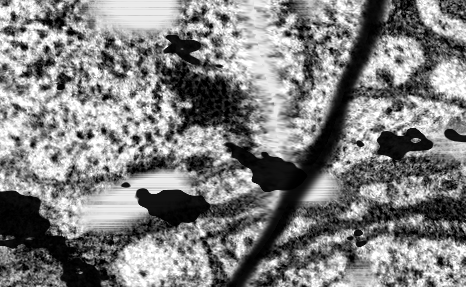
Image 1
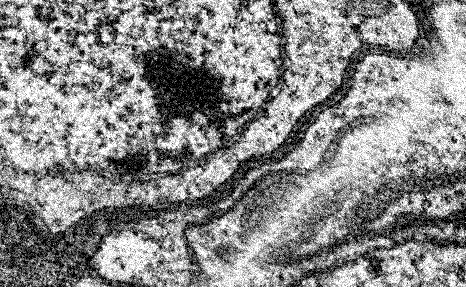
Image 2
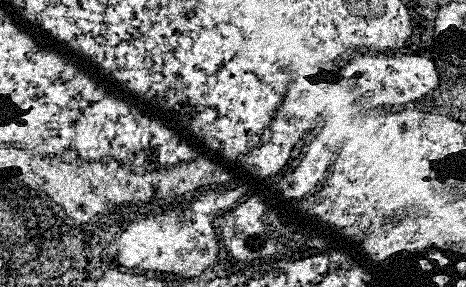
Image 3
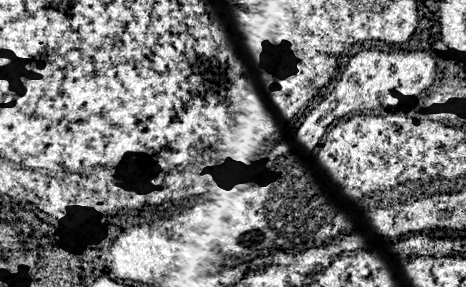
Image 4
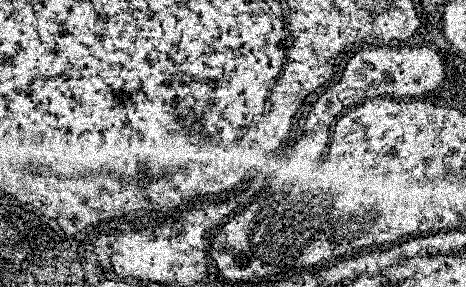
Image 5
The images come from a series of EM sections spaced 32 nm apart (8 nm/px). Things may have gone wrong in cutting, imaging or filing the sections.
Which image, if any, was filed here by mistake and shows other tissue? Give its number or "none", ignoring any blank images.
none

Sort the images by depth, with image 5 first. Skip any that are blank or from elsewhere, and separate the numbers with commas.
5, 3, 4, 1, 2

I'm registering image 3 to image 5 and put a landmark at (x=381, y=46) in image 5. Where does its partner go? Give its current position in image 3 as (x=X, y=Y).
(x=375, y=54)

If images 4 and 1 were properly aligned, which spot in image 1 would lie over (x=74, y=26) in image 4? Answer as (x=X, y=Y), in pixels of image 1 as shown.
(x=63, y=39)

